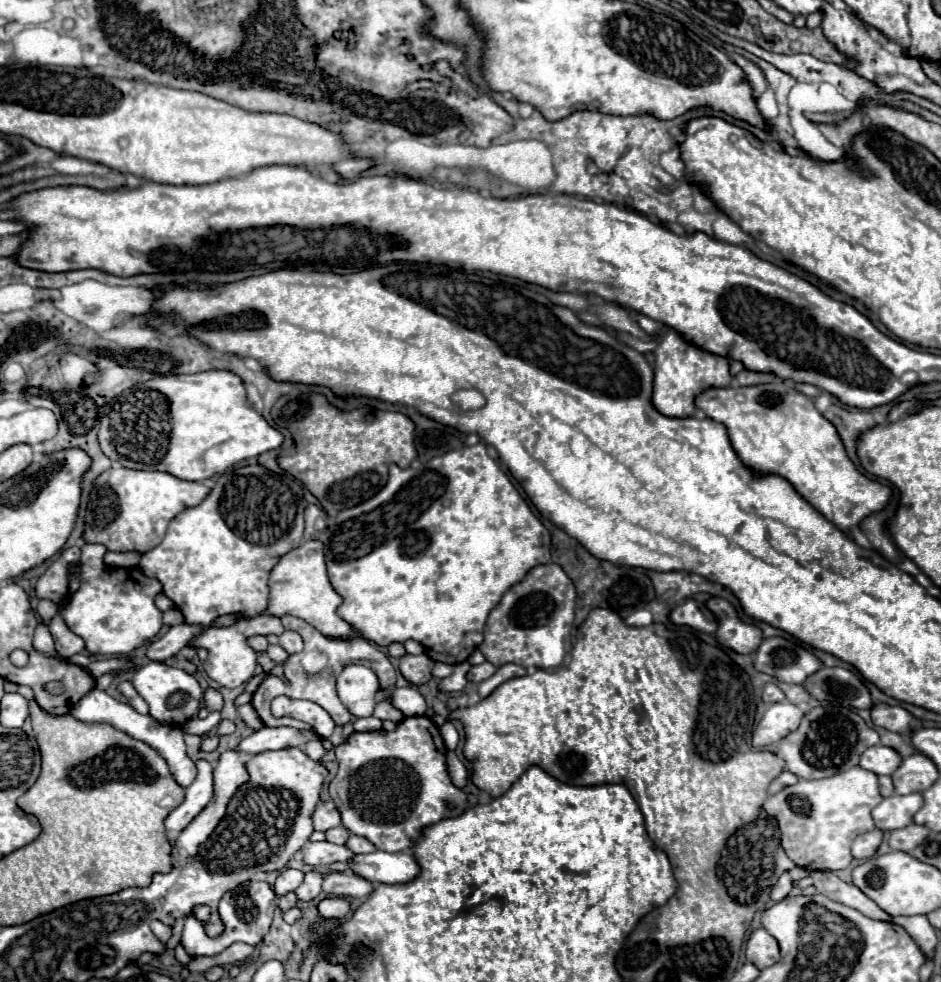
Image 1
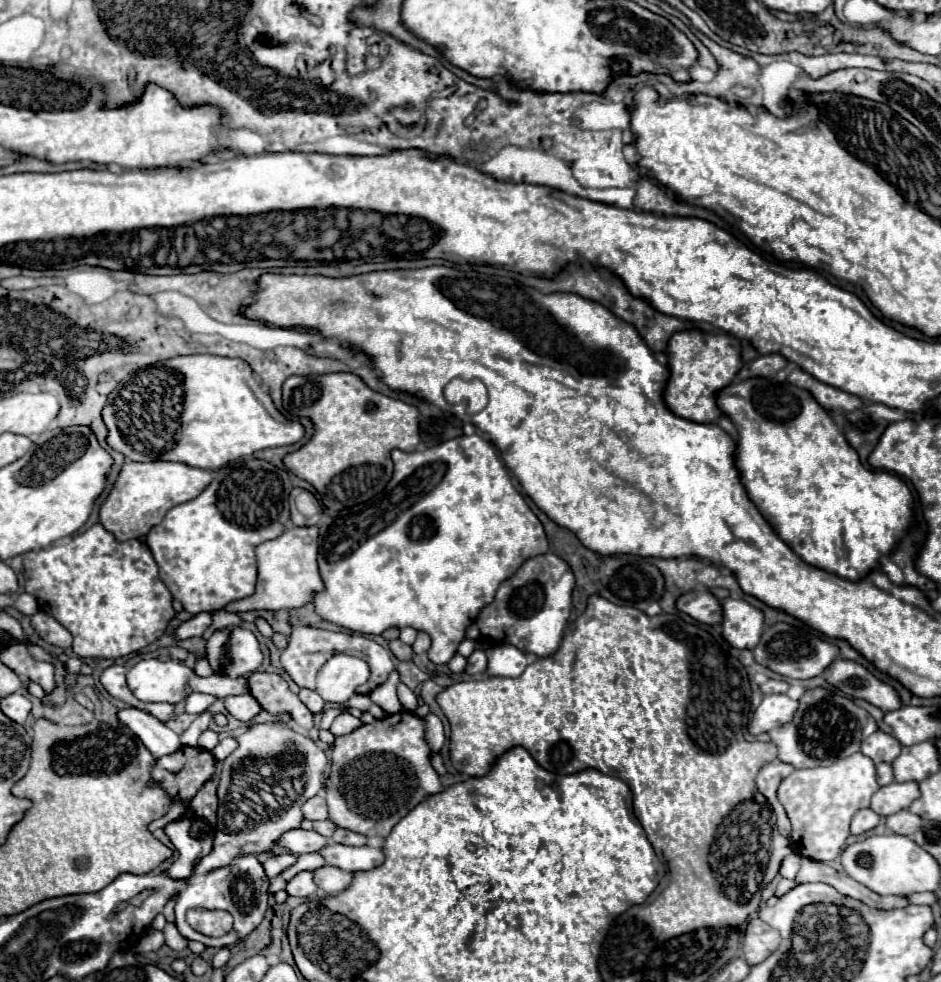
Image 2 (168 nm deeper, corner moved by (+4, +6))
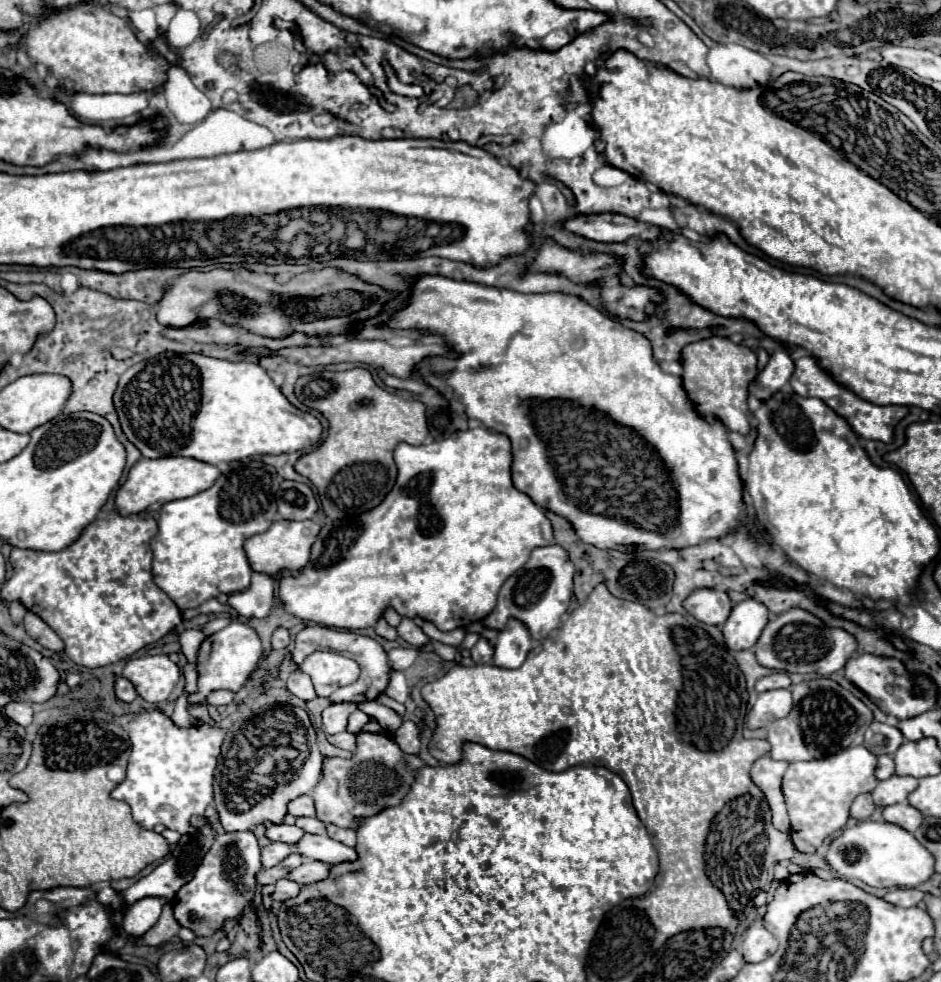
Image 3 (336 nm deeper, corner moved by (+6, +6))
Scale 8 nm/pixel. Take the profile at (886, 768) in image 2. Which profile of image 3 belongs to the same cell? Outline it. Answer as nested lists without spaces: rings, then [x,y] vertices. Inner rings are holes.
[[[880,755],[878,757],[878,767],[876,767],[876,777],[878,779],[888,779],[894,775],[894,761],[890,755]]]

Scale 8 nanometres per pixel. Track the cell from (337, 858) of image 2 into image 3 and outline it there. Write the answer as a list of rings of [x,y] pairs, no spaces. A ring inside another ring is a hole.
[[[306,833],[306,837],[302,837],[302,841],[298,841],[296,851],[306,859],[322,861],[328,865],[338,865],[344,861],[358,859],[358,853],[354,847],[342,845],[340,841],[334,841],[328,835],[308,835]]]

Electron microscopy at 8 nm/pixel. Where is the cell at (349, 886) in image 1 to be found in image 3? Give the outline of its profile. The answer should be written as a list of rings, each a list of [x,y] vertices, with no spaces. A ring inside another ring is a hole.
[[[306,861],[298,869],[294,869],[294,873],[290,873],[290,879],[300,883],[300,885],[310,885],[310,883],[318,883],[318,881],[328,879],[328,875],[330,875],[330,865],[328,863]]]

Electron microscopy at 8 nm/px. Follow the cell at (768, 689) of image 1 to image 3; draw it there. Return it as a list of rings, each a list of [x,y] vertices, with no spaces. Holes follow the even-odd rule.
[[[772,673],[768,677],[762,677],[756,681],[756,691],[758,693],[764,693],[764,691],[770,691],[770,689],[784,689],[784,687],[790,687],[790,677],[786,673]]]

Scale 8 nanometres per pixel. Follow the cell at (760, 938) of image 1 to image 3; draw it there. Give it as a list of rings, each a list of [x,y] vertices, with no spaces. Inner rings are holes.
[[[756,919],[748,927],[748,931],[742,937],[742,945],[740,945],[740,951],[746,963],[760,963],[766,957],[770,957],[776,949],[778,949],[778,941],[768,929],[764,929],[762,919]]]

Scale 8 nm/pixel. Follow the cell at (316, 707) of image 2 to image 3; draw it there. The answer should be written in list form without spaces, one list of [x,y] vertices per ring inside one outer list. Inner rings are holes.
[[[296,669],[290,677],[288,677],[288,691],[296,697],[300,697],[302,701],[310,701],[316,699],[316,691],[312,687],[310,677],[306,677],[306,673],[302,673],[300,669]]]

